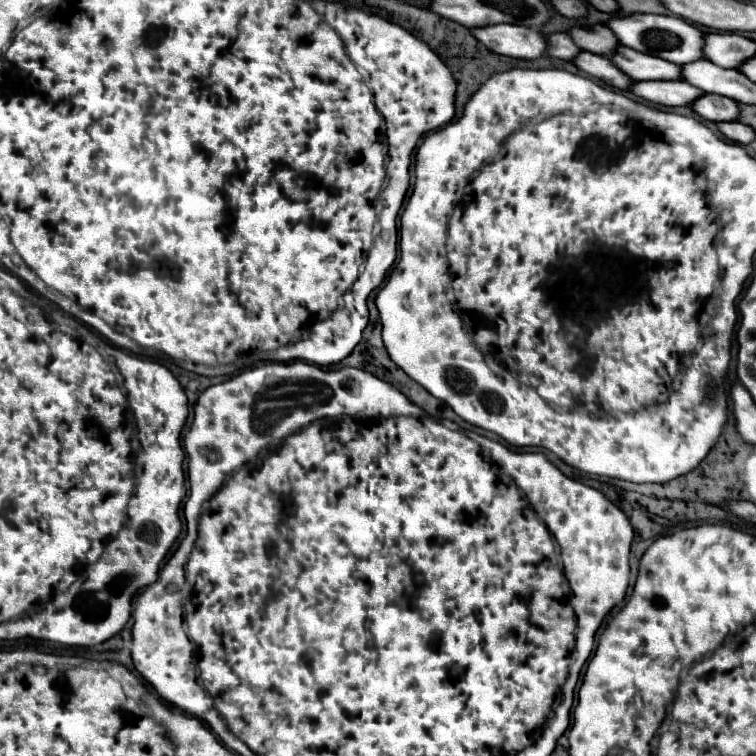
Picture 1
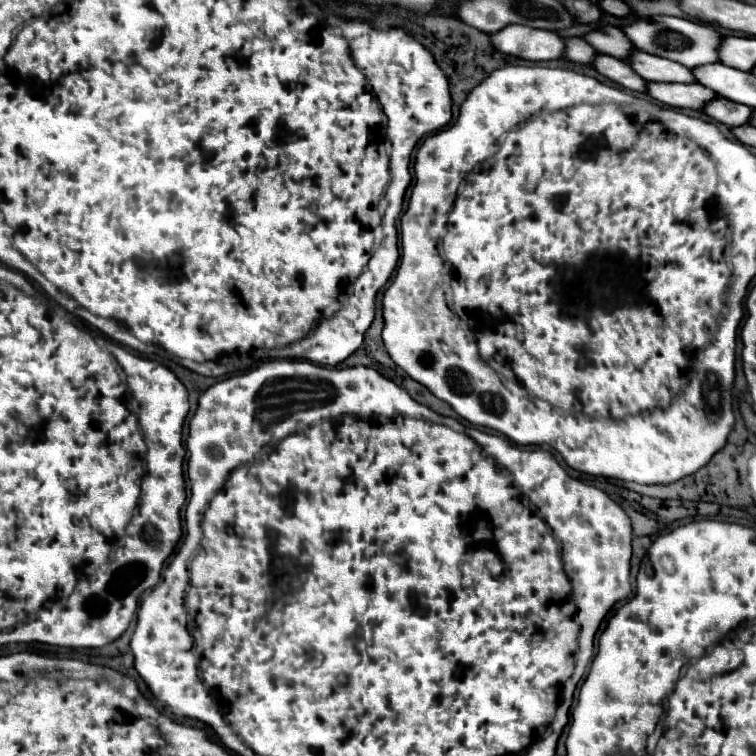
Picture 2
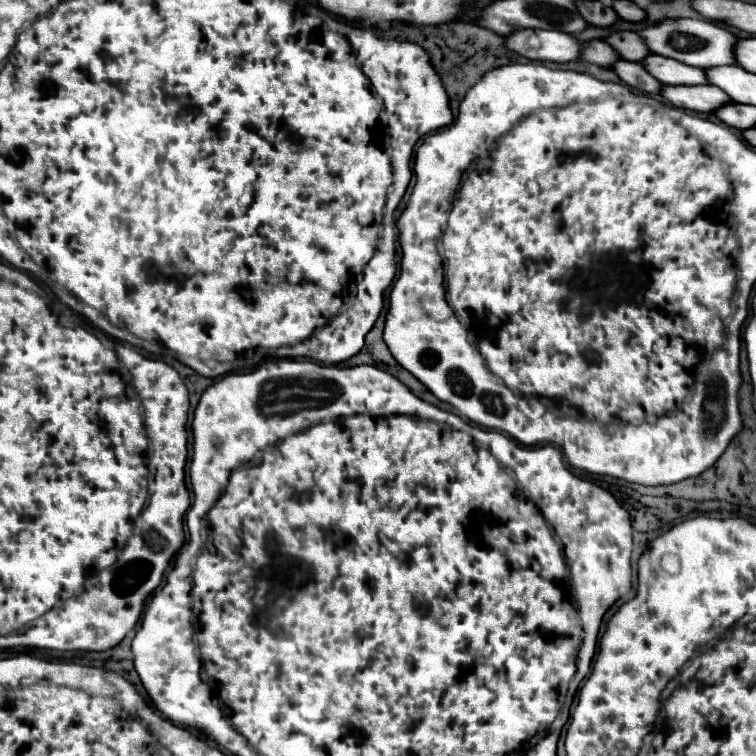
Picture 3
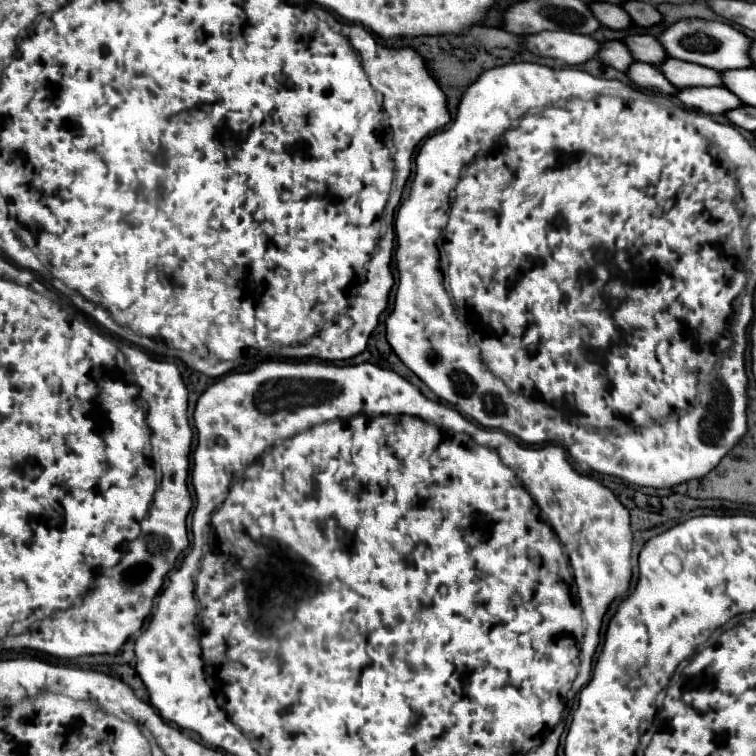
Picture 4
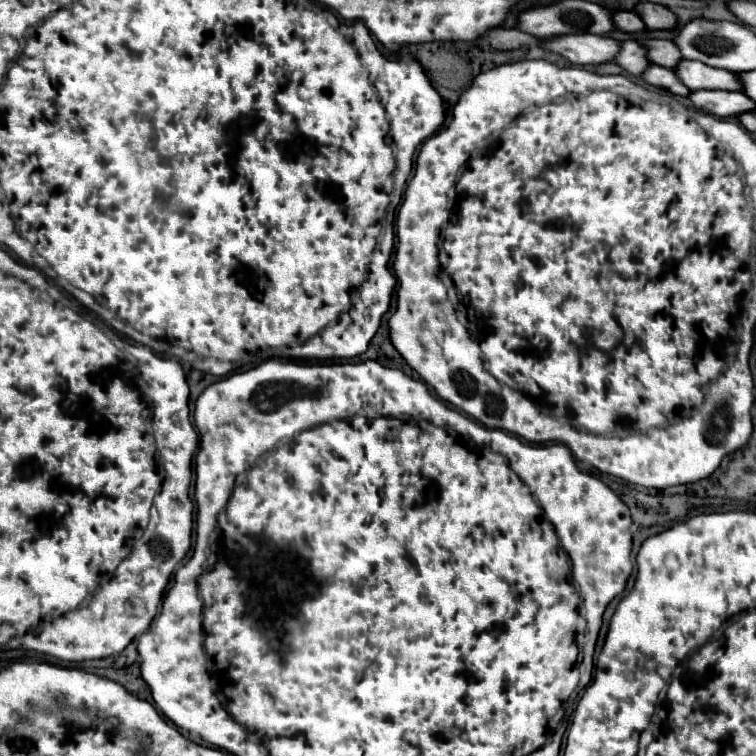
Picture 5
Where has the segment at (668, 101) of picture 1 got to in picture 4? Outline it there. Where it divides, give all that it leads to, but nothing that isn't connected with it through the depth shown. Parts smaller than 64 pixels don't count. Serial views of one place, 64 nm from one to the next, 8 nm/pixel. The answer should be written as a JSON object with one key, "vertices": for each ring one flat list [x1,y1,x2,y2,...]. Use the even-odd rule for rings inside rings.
{"vertices":[[682,88,678,92,680,102,686,108,704,112,704,114,726,114,734,108,742,106,742,100,738,100,738,96,734,96,732,92,728,92,728,88]]}

